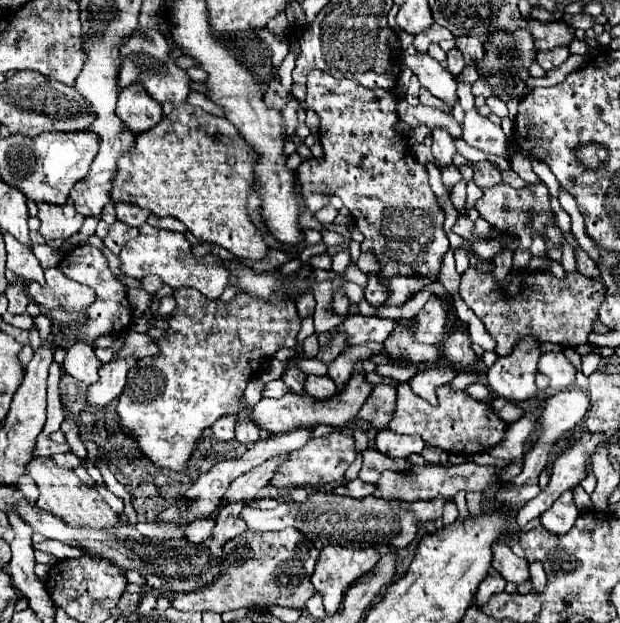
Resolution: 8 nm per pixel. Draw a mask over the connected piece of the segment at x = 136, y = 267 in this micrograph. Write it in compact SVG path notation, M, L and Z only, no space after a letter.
M147 223L139 229L139 235L135 239L125 243L123 251L119 253L119 261L121 261L121 271L127 277L141 279L149 273L155 273L163 279L165 285L169 285L173 289L195 287L207 299L219 299L219 295L223 293L223 289L229 283L229 275L227 275L227 271L223 271L223 267L219 267L219 263L223 263L223 261L217 255L209 253L203 257L195 257L191 253L191 243L185 239L183 233L161 231Z

